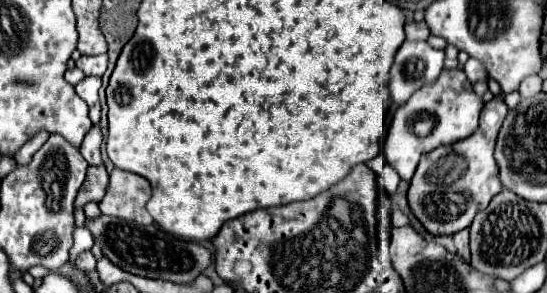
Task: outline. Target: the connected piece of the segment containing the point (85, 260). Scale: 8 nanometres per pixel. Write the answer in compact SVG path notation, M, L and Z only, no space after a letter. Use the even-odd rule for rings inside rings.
M83 251L83 253L79 253L77 259L75 259L75 267L83 269L83 271L87 271L87 273L95 271L95 265L97 265L97 259L95 259L95 255L93 255L91 251Z

